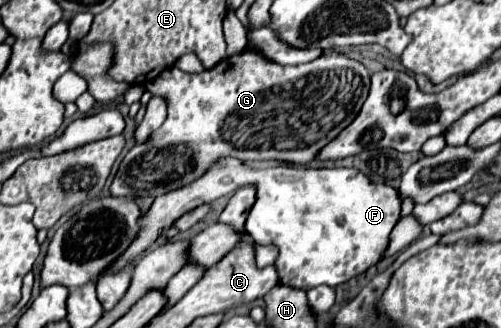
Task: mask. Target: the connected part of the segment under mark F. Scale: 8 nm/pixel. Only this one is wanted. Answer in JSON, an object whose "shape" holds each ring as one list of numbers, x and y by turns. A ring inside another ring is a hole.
{"shape":[[220,158,220,162,214,162,196,182,154,200,152,208,140,220,142,230,138,238,124,256,114,262,112,270,124,268,128,260,134,260,150,248,176,218,234,193,241,182,254,182,258,188,258,198,246,220,248,234,258,244,276,244,280,248,276,260,278,278,282,284,300,290,310,290,320,284,338,286,378,264,400,216,402,202,398,192,388,184,370,182,356,168,258,168,236,158]]}

